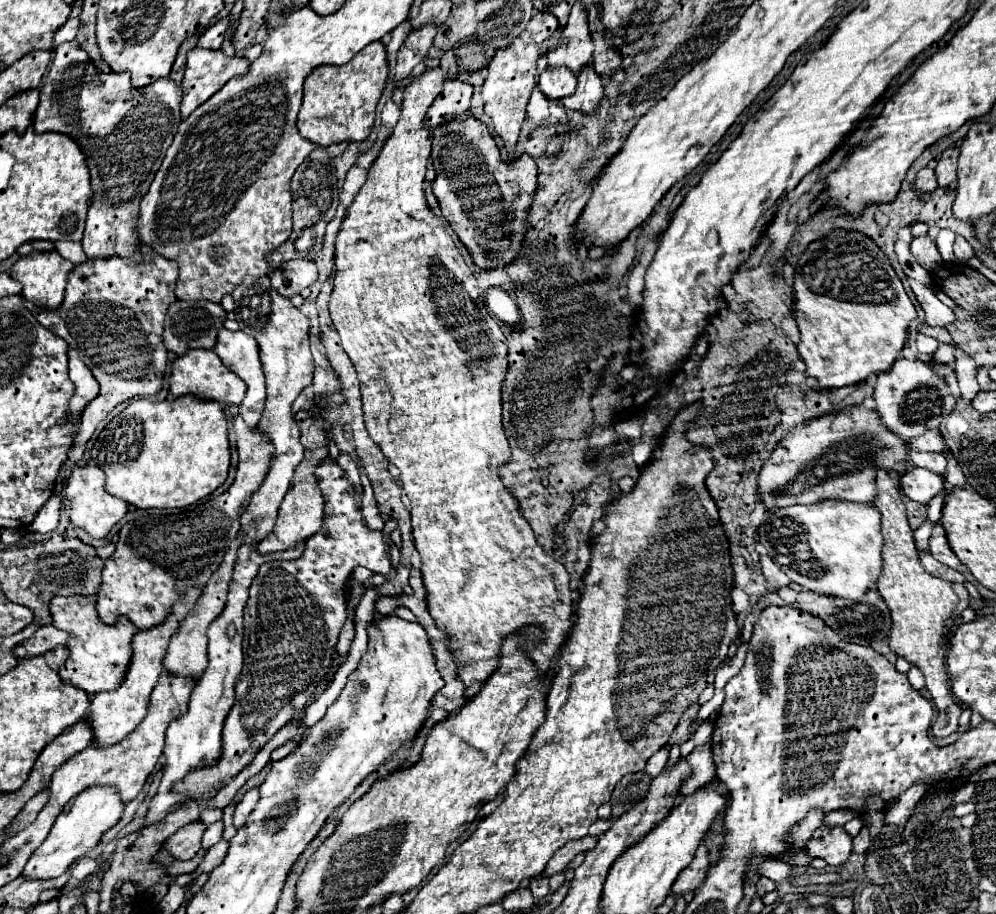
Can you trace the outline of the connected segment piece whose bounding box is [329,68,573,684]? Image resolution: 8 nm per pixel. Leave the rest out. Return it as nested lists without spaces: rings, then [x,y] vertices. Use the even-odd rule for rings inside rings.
[[[433,68],[433,70],[427,70],[419,80],[415,80],[413,84],[409,84],[405,88],[401,118],[399,118],[397,126],[393,128],[389,140],[385,142],[381,154],[377,156],[377,160],[369,168],[367,182],[363,184],[355,202],[351,204],[349,212],[345,214],[341,230],[337,234],[337,240],[335,240],[335,276],[333,276],[335,286],[333,286],[333,292],[329,298],[329,312],[331,312],[331,320],[337,328],[337,332],[341,336],[341,346],[357,370],[367,432],[373,438],[373,442],[377,442],[377,446],[387,456],[387,460],[399,468],[399,472],[401,472],[399,482],[401,482],[401,486],[403,486],[403,490],[411,502],[409,512],[411,512],[411,520],[413,520],[413,542],[415,542],[417,552],[421,554],[421,574],[423,574],[423,584],[427,590],[427,608],[429,608],[431,616],[435,618],[437,626],[445,628],[447,634],[455,640],[455,644],[451,644],[455,654],[463,656],[463,660],[467,660],[467,664],[463,666],[463,672],[459,672],[459,678],[462,682],[473,684],[473,682],[487,680],[491,676],[491,672],[497,668],[499,646],[502,645],[503,638],[507,638],[509,634],[513,634],[515,630],[519,630],[527,624],[539,624],[541,628],[545,628],[545,638],[535,644],[535,664],[543,672],[549,670],[553,654],[557,654],[565,634],[573,626],[573,602],[571,602],[571,590],[569,590],[569,574],[567,574],[565,566],[541,550],[541,546],[537,544],[537,540],[533,536],[531,526],[527,524],[525,516],[521,514],[519,500],[513,496],[511,490],[505,488],[501,474],[499,474],[499,470],[511,458],[511,446],[509,446],[509,440],[503,432],[503,422],[501,422],[501,410],[503,410],[501,386],[503,386],[503,380],[505,380],[505,374],[509,368],[509,364],[507,364],[507,338],[505,338],[503,330],[499,328],[497,320],[493,316],[489,316],[487,306],[485,306],[485,302],[477,290],[477,282],[475,282],[473,272],[463,262],[463,258],[461,258],[459,250],[455,248],[449,232],[443,228],[439,218],[429,210],[427,200],[425,200],[425,192],[423,192],[425,164],[427,164],[427,158],[431,154],[431,140],[429,140],[429,132],[425,128],[425,118],[427,118],[429,106],[433,104],[433,100],[441,92],[445,78],[447,76],[441,68]]]

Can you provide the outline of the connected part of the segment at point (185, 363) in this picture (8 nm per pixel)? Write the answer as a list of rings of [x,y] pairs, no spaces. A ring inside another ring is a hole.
[[[191,350],[179,356],[171,366],[171,394],[175,398],[191,394],[201,400],[213,400],[219,404],[239,404],[239,400],[245,396],[245,388],[247,386],[243,380],[239,380],[227,366],[223,366],[213,350]]]

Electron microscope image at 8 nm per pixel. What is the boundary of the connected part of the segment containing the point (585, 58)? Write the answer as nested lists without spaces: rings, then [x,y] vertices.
[[[579,2],[573,6],[569,22],[561,36],[563,42],[549,48],[547,52],[549,68],[565,66],[577,74],[591,62],[593,54],[593,40],[587,30],[587,10]]]

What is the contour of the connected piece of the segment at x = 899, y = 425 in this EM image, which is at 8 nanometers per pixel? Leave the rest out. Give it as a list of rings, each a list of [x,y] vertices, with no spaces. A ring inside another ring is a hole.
[[[905,358],[895,360],[887,372],[881,372],[877,376],[873,398],[877,402],[875,412],[879,414],[881,422],[903,440],[915,438],[925,430],[937,428],[941,424],[941,418],[955,408],[955,400],[951,400],[943,380],[939,380],[939,376],[931,372],[931,366],[921,360]]]

